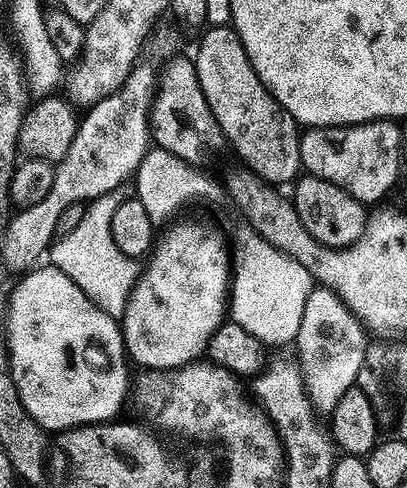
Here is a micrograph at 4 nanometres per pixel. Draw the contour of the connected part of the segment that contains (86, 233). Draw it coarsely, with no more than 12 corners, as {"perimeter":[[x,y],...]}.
{"perimeter":[[108,191],[54,238],[59,268],[103,313],[120,317],[140,279],[115,245]]}

